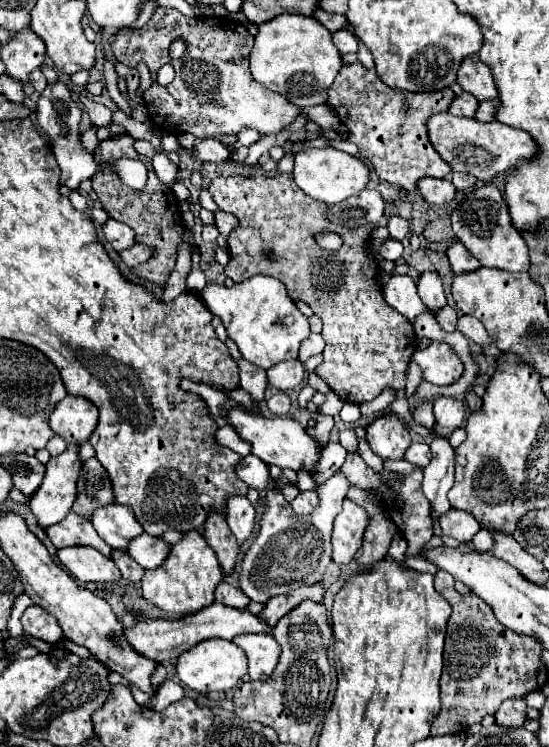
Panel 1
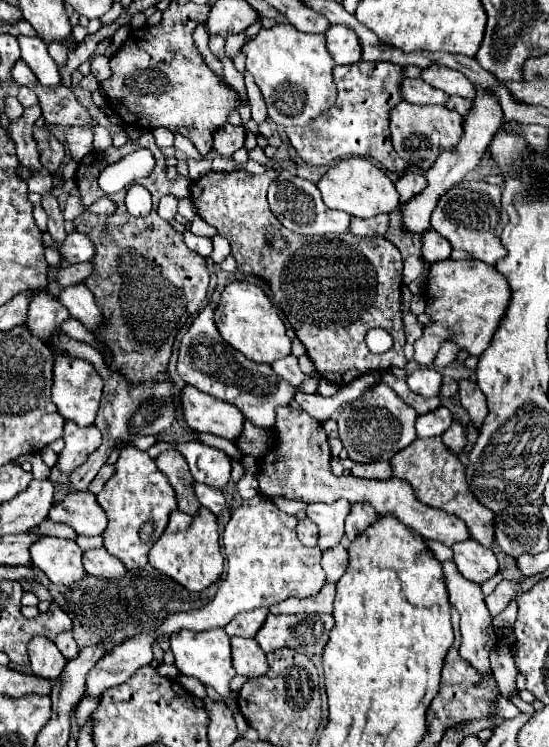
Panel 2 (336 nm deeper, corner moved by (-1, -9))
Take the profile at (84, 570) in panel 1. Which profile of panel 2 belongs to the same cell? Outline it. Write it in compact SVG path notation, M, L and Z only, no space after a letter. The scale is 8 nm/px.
M45 536L31 548L31 564L47 574L55 584L75 584L87 576L83 550L73 540Z

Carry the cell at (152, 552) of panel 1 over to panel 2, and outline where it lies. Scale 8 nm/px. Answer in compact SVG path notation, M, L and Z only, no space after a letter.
M105 548L85 552L85 570L99 578L123 578L127 572L125 564L117 556L111 556Z

